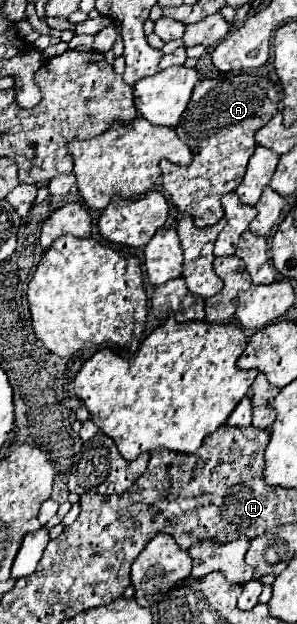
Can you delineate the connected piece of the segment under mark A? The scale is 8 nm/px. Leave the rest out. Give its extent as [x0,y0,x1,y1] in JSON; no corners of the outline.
[161,74,279,226]

